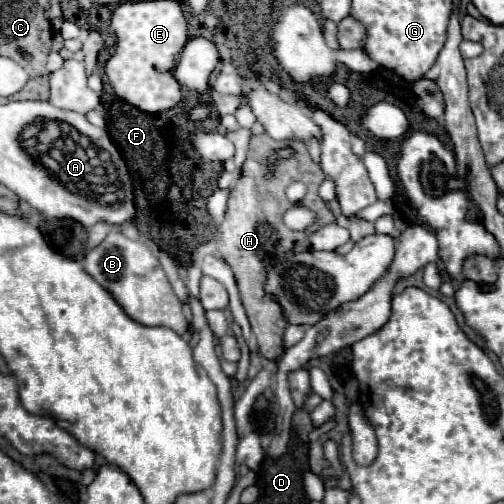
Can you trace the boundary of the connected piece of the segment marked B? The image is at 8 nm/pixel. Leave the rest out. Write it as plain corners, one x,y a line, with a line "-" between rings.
110,232
96,248
88,250
84,260
84,270
106,290
114,294
118,304
126,310
130,318
144,326
166,326
176,334
184,334
188,322
182,314
182,304
172,292
172,286
152,254
150,246
142,240
130,240
122,232

